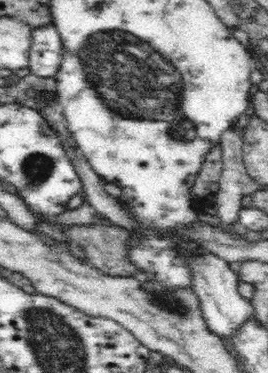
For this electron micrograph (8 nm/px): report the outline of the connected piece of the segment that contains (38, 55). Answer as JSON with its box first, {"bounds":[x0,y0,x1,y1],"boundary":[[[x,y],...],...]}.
{"bounds":[29,24,65,78],"boundary":[[[55,24],[31,28],[31,52],[29,70],[37,78],[55,78],[61,70],[61,60],[65,58],[61,36]]]}

